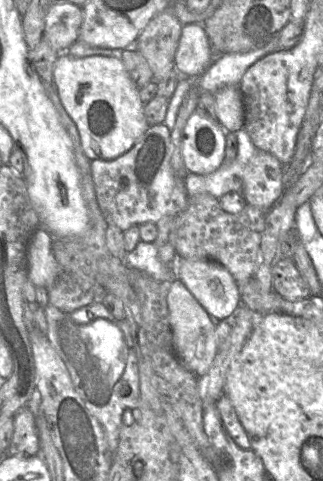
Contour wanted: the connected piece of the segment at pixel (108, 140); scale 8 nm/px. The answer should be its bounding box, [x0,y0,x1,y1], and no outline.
[52,52,150,161]

